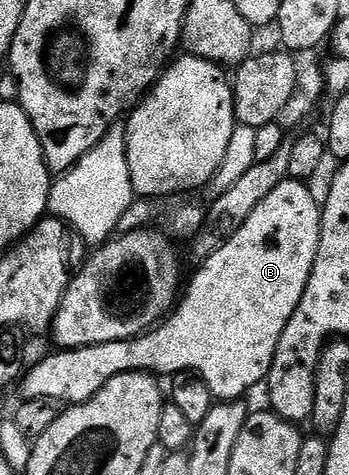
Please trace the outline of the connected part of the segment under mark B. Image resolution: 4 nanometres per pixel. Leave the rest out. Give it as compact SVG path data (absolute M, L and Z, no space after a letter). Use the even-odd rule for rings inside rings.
M289 177L285 179L282 185L278 185L278 189L274 189L274 193L269 193L266 201L262 201L262 205L258 205L258 209L254 209L254 213L250 213L250 217L246 217L246 225L242 225L242 229L238 229L238 233L234 233L225 243L219 244L201 262L205 263L197 269L196 276L189 283L187 280L186 286L183 288L178 302L175 304L174 310L159 325L153 326L151 329L145 331L143 335L137 335L135 339L123 339L122 341L114 341L113 343L103 343L97 347L53 350L53 355L48 355L41 363L36 363L33 367L31 364L27 368L26 374L18 383L18 388L20 387L22 393L21 396L24 399L55 399L62 405L75 405L77 403L84 403L90 397L94 397L94 393L98 393L102 389L102 385L106 385L106 381L110 381L122 373L146 371L157 377L171 377L179 373L179 371L190 371L194 375L200 375L202 381L206 381L206 385L210 385L212 394L217 400L243 400L245 398L244 394L247 391L254 390L259 383L261 386L267 380L268 370L274 361L274 353L278 349L278 341L282 337L282 329L286 329L286 321L290 321L290 317L294 317L294 309L298 309L298 301L302 301L302 293L306 289L306 281L310 281L310 269L314 269L314 257L318 253L318 237L320 236L321 204L318 202L318 199L312 196L312 191L308 186L309 184L307 182L297 181Z

